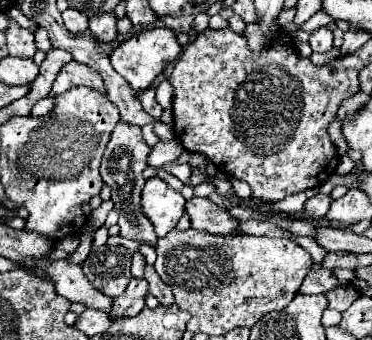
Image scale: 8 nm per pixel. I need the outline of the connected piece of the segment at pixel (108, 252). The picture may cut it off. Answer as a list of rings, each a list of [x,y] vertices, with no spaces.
[[[103,244],[91,248],[91,254],[83,262],[83,272],[97,290],[103,290],[111,298],[117,298],[129,284],[129,266],[131,252],[127,248]]]

